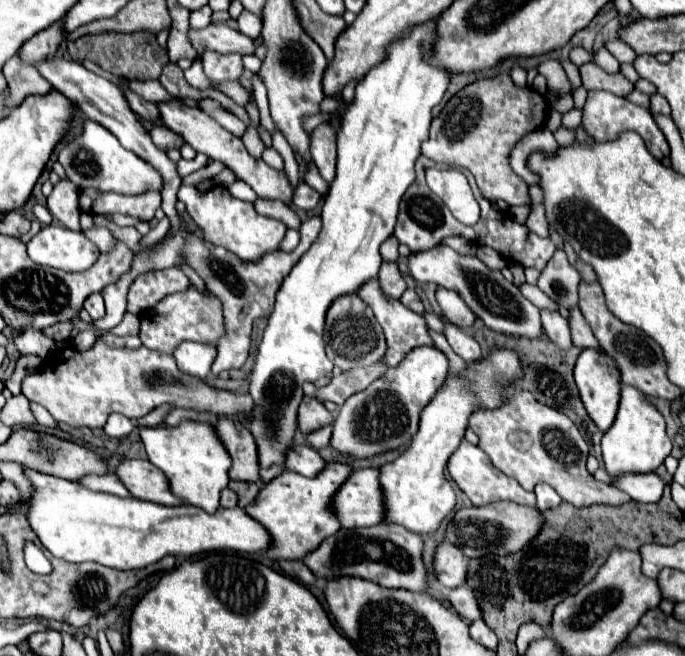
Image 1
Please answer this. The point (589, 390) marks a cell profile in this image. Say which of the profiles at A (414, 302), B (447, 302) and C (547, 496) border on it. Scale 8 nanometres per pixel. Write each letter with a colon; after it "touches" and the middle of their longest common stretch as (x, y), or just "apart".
A: apart
B: apart
C: apart

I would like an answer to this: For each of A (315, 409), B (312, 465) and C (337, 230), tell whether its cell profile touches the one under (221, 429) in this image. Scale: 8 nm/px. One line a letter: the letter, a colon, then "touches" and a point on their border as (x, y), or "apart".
A: apart
B: apart
C: touches (254, 442)

